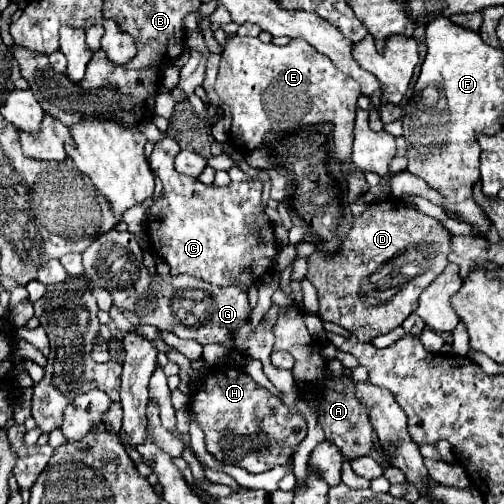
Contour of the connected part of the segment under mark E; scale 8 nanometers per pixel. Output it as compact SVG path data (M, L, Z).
M234 35L222 51L214 91L232 111L230 139L238 147L252 151L262 145L268 131L284 129L294 123L330 123L334 127L334 159L348 169L360 85L338 71L326 55L318 53L302 39L294 39L288 45L278 47L262 43L258 37Z

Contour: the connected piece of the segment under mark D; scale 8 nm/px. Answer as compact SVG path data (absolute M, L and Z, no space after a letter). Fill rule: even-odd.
M396 197L372 203L360 217L354 219L352 229L342 239L342 245L334 255L326 257L322 253L312 253L308 257L306 277L318 291L320 319L342 325L364 343L370 343L374 337L400 327L404 319L416 311L420 293L436 279L436 275L440 275L442 267L446 265L448 237L450 233L436 219L406 207Z

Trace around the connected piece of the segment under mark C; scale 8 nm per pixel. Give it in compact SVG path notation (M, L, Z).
M166 137L154 145L152 155L148 157L148 163L152 171L160 177L164 189L158 201L154 201L146 209L148 217L148 241L150 247L170 265L172 275L192 275L196 279L208 281L212 285L236 285L244 287L244 291L256 283L262 275L270 271L270 265L276 257L276 237L272 231L272 225L268 221L268 215L264 213L260 205L262 197L262 183L260 181L248 181L248 183L230 183L228 187L214 187L204 185L196 177L182 175L174 169L174 159L180 153L180 145Z

